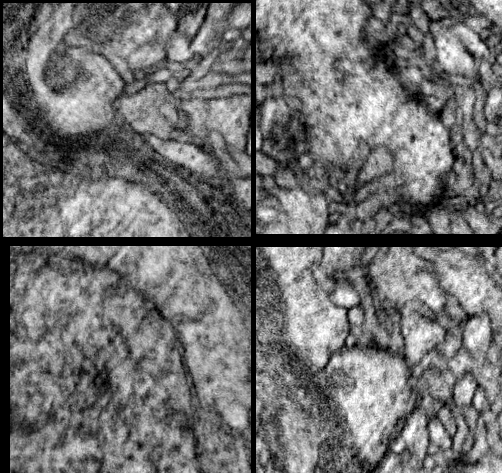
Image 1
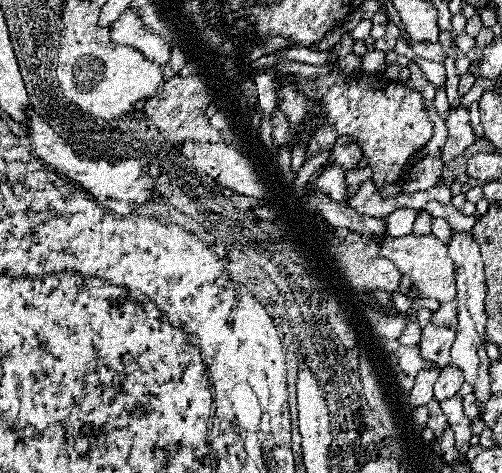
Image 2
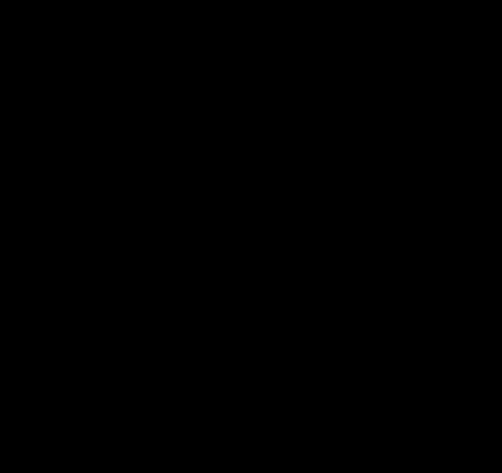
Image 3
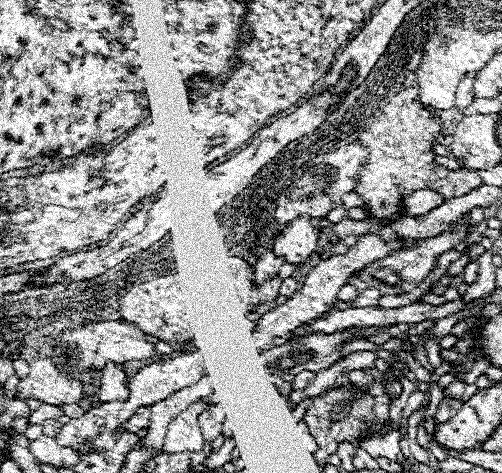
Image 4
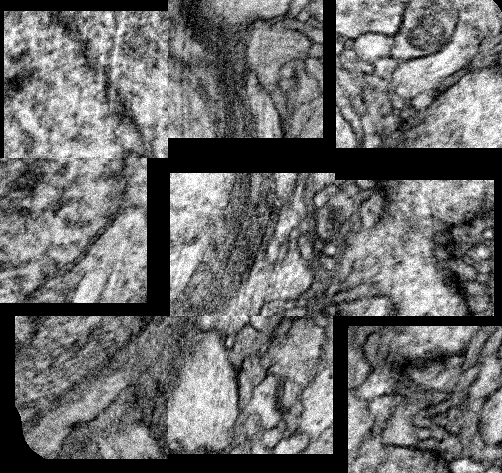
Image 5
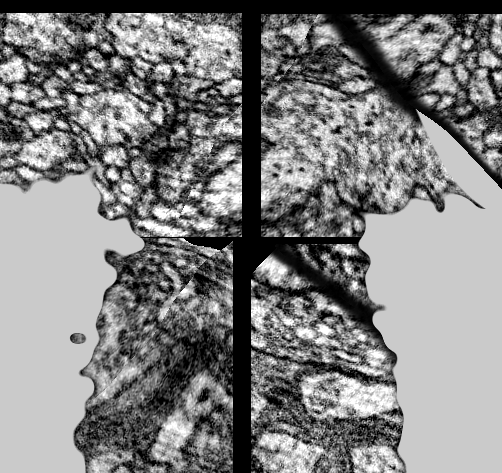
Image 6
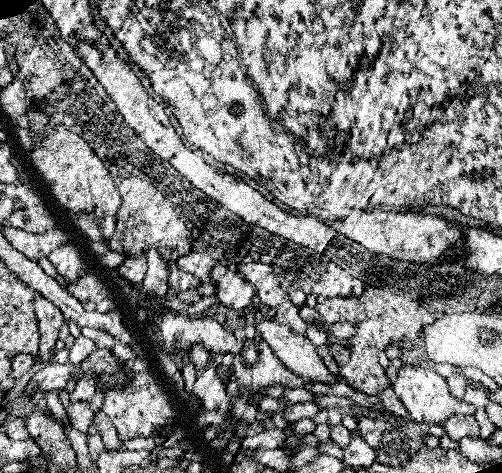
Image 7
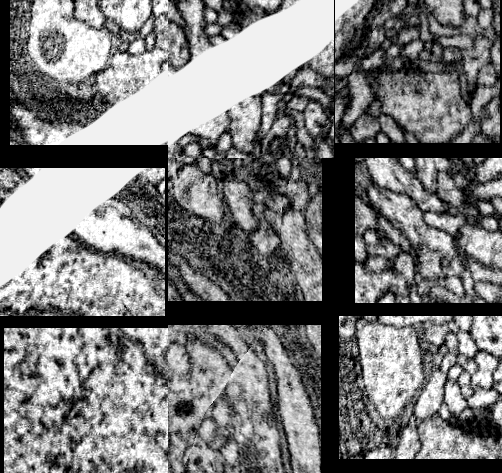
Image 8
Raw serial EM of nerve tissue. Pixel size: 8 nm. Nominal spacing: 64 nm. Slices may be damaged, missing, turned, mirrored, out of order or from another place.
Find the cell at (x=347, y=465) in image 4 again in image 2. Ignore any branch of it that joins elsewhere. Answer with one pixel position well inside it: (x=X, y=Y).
(x=421, y=178)

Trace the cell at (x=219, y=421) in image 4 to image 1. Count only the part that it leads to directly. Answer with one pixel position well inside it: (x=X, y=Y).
(x=458, y=273)

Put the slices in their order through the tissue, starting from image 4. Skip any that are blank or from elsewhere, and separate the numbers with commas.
4, 7, 8, 2, 5, 1, 6

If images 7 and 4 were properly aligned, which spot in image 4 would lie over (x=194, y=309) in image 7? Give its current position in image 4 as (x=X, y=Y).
(x=303, y=281)

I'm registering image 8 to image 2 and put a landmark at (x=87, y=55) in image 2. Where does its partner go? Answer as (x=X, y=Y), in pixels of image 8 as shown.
(x=53, y=31)

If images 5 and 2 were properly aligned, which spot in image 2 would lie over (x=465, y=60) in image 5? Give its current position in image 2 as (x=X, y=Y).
(x=203, y=1)

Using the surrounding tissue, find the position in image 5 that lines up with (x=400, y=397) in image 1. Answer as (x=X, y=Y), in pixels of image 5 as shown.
(x=216, y=433)

